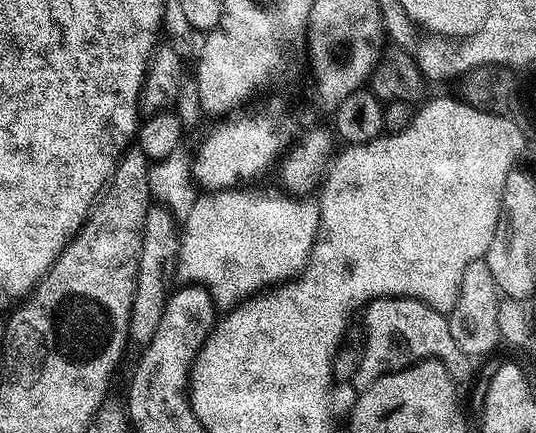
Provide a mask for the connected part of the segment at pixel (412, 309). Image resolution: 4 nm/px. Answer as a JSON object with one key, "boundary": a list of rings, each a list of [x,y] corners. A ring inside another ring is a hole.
{"boundary":[[[376,297],[363,306],[364,345],[360,349],[358,371],[350,382],[353,390],[370,387],[382,375],[412,365],[415,361],[441,361],[453,381],[463,383],[472,377],[473,358],[467,357],[450,335],[450,323],[445,314],[422,303],[417,297]]]}

